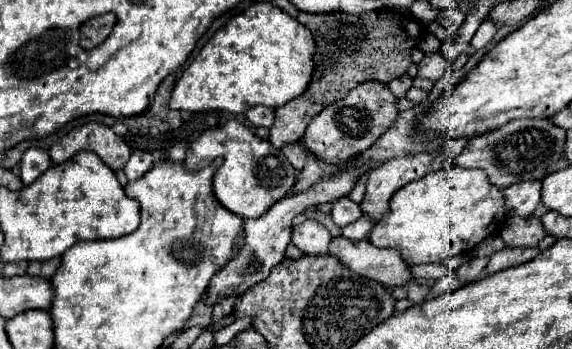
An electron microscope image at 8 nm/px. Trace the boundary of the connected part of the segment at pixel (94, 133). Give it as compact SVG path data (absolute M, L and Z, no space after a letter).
M88 122L71 130L50 148L50 158L54 164L62 164L70 160L76 152L88 150L100 156L100 160L112 170L122 170L126 160L130 158L128 144L112 132L112 128Z

